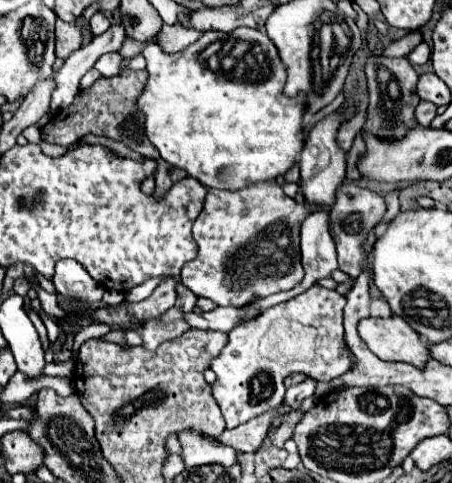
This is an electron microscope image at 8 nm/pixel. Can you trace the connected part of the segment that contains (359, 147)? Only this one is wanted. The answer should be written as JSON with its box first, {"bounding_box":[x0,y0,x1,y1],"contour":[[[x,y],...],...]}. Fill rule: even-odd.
{"bounding_box":[345,135,365,181],"contour":[[[357,135],[353,147],[347,151],[347,173],[345,173],[345,177],[351,177],[353,181],[361,177],[359,171],[357,171],[357,159],[359,159],[363,153],[365,153],[365,143],[363,143],[361,135]]]}

